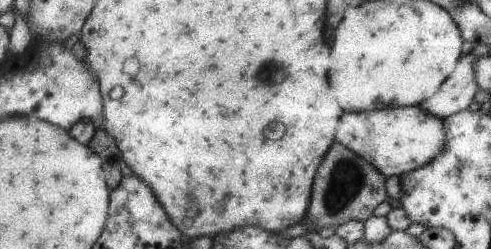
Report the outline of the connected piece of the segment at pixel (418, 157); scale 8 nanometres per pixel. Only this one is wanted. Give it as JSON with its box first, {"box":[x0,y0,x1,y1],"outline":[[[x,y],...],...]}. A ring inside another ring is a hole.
{"box":[336,106,450,177],"outline":[[[420,106],[388,107],[364,114],[344,114],[338,126],[336,142],[362,156],[387,177],[399,177],[428,166],[432,160],[442,156],[448,146],[448,132],[450,128],[446,119],[428,114]]]}

